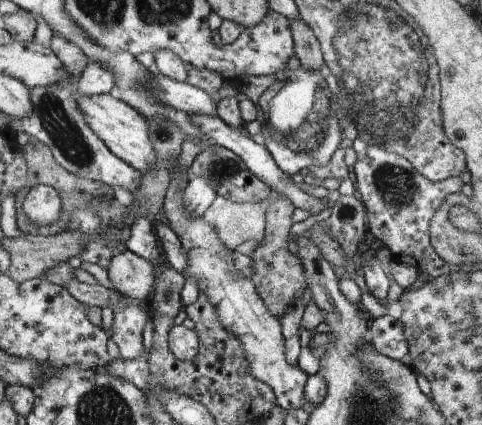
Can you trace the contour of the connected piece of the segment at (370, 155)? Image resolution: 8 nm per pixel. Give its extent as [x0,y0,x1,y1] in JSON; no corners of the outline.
[339,136,463,279]

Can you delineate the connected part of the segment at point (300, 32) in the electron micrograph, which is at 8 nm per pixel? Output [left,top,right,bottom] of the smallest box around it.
[290,18,326,71]

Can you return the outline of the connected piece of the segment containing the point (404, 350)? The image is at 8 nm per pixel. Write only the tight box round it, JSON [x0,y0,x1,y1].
[369,315,408,360]

